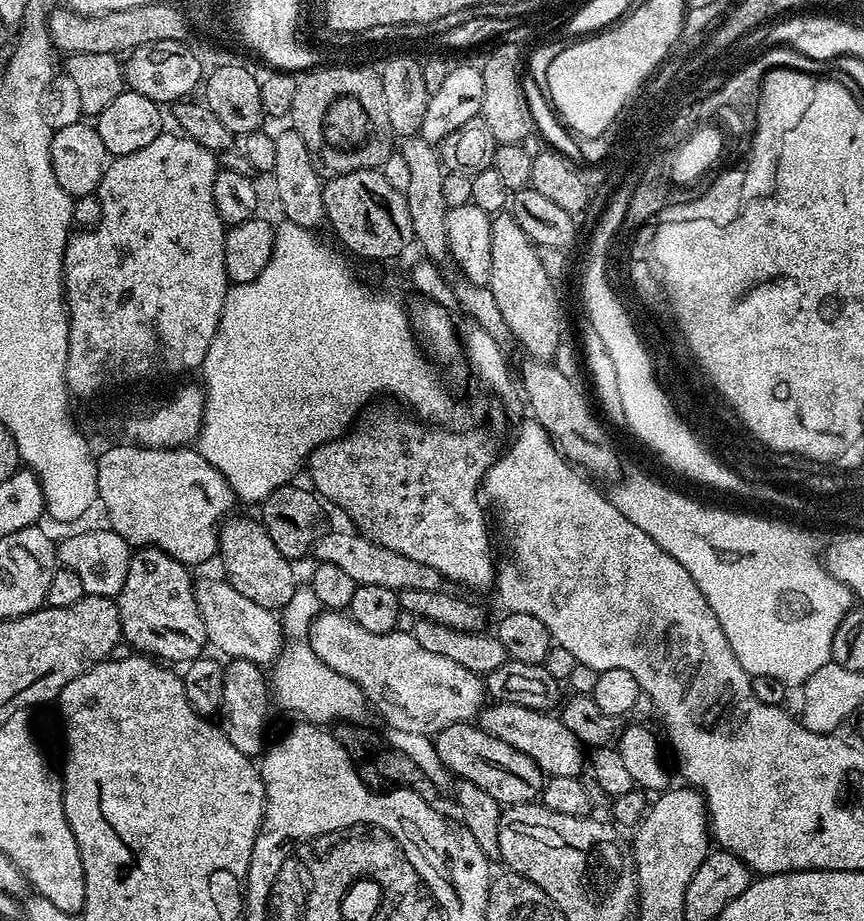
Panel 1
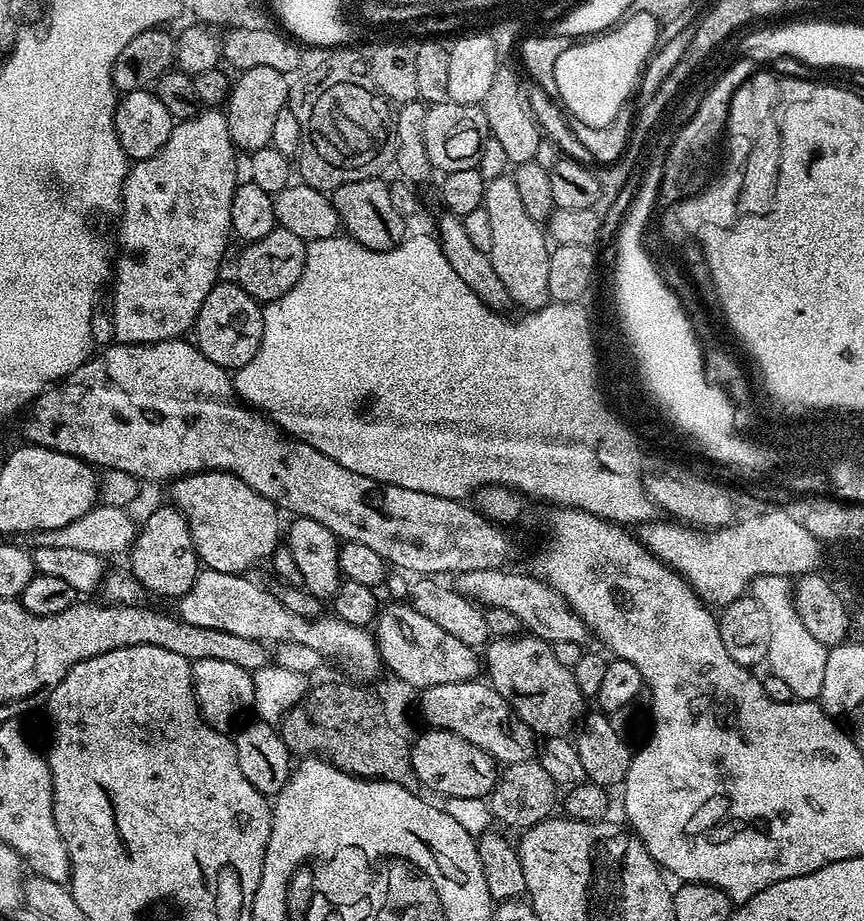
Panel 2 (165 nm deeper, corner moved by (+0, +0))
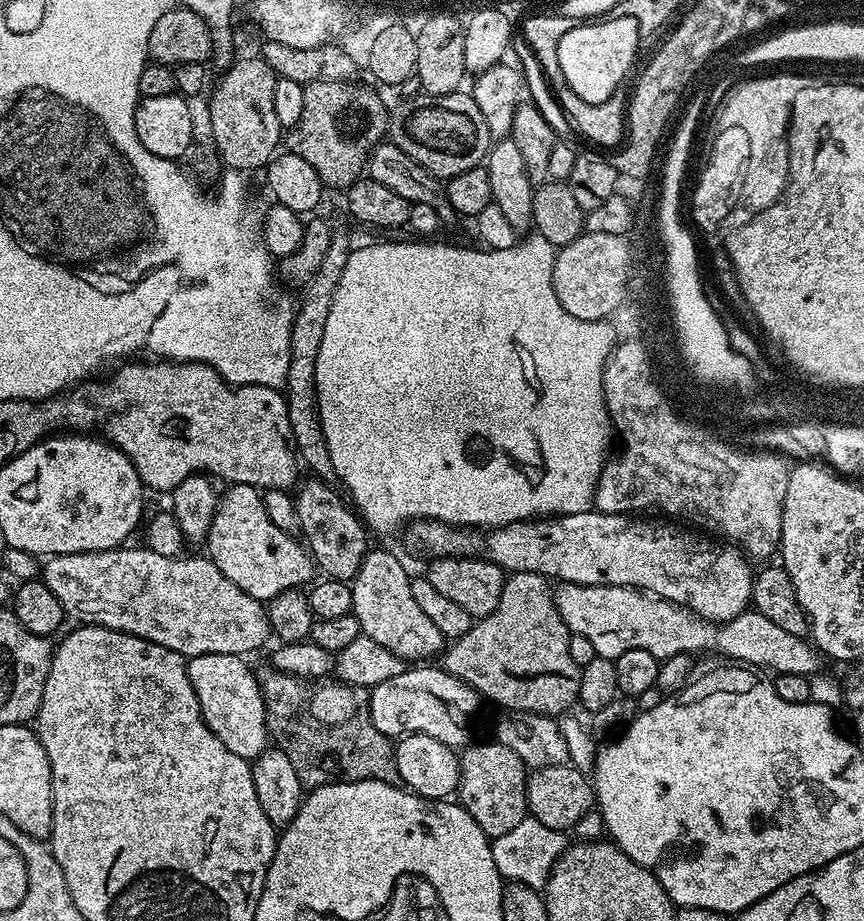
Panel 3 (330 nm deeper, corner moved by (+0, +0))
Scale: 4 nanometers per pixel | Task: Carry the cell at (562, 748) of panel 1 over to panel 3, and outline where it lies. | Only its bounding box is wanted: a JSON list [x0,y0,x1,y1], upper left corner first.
[368,666,482,749]

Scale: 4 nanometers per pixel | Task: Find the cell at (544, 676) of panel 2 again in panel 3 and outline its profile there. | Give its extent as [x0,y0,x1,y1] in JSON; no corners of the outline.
[442,572,580,717]

